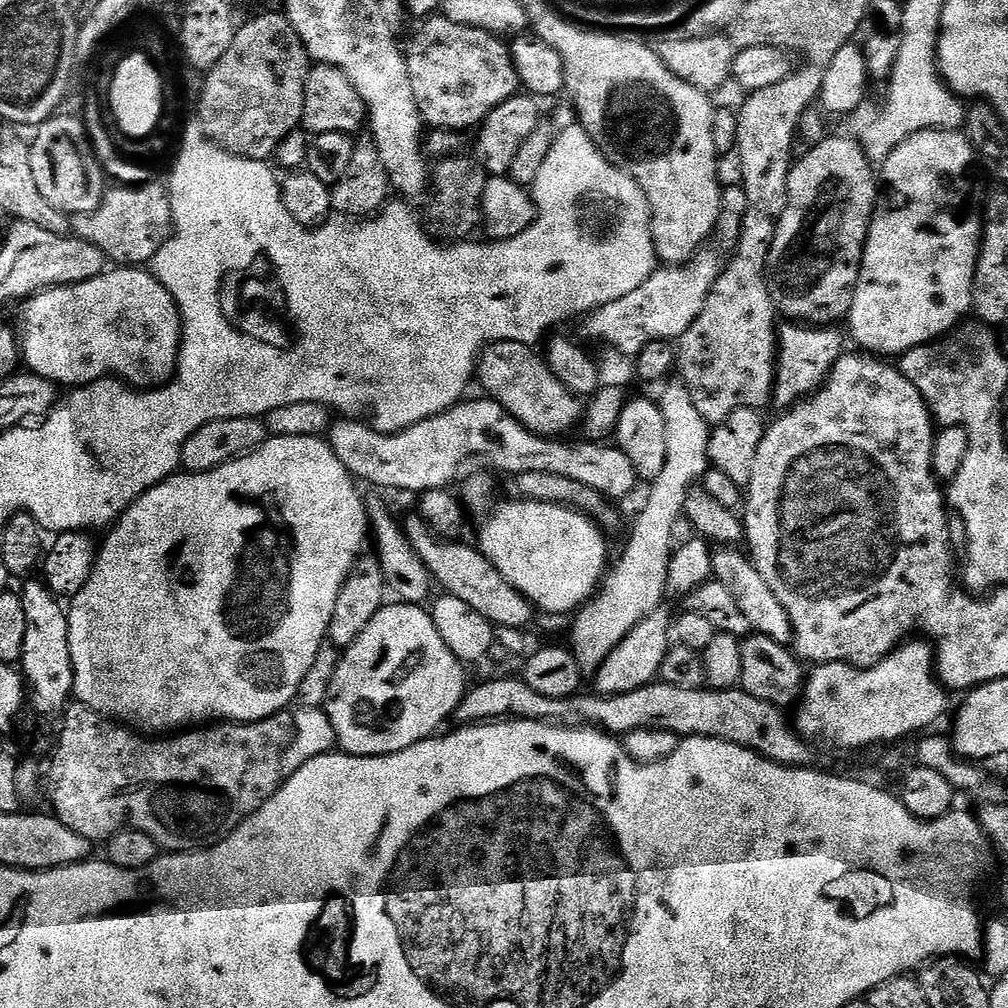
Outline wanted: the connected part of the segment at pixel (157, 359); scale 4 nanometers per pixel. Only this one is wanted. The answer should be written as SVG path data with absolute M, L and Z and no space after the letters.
M116 266L105 271L104 275L94 278L90 282L71 284L61 288L47 288L45 292L37 292L35 296L28 297L19 305L20 328L18 327L18 348L22 353L22 364L33 376L40 376L44 380L50 380L57 386L83 386L93 384L96 380L105 379L109 374L119 378L125 384L137 390L151 390L168 383L176 374L176 359L180 353L180 311L166 286L151 271L140 266Z

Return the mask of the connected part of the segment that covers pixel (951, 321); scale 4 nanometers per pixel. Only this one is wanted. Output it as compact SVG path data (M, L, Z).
M930 128L906 138L889 157L879 165L878 176L888 187L888 208L877 207L876 215L872 218L872 225L868 231L868 241L864 247L862 266L858 274L858 286L854 290L854 302L852 309L848 311L846 324L852 327L852 336L861 344L863 351L868 354L875 354L880 358L899 358L904 353L914 350L918 346L928 344L931 340L938 340L940 337L951 332L957 324L965 319L967 312L973 311L972 287L976 281L976 263L980 257L980 238L984 230L984 210L982 207L982 196L976 189L976 180L972 177L972 164L977 163L976 151L967 136L960 130L949 130L946 128Z

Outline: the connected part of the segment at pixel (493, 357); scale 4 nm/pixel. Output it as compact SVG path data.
M502 342L488 345L477 359L477 381L481 382L489 399L498 403L511 416L537 436L563 437L584 414L583 403L574 397L558 378L554 378L548 363L536 355L529 345Z

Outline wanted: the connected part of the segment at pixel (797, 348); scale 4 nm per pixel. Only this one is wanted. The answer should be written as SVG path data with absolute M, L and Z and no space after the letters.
M788 322L779 329L776 350L776 382L772 385L772 400L787 410L812 395L827 380L830 370L842 355L840 336L832 326L809 326L803 322Z

